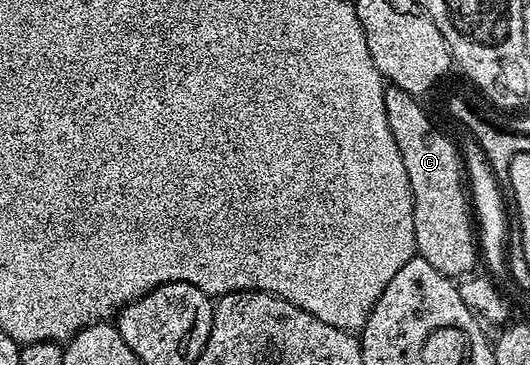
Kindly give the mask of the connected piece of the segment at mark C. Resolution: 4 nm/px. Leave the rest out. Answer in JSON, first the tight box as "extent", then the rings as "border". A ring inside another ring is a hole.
{"extent":[383,87,479,278],"border":[[[386,87],[385,97],[383,98],[383,106],[387,110],[387,126],[391,126],[391,138],[395,138],[395,146],[399,146],[399,154],[403,158],[403,166],[407,170],[407,178],[411,182],[411,194],[413,195],[413,217],[415,218],[415,246],[417,247],[416,255],[422,256],[427,262],[431,262],[431,266],[435,266],[435,270],[439,270],[443,275],[450,278],[465,278],[474,271],[473,268],[477,264],[477,252],[479,256],[479,240],[475,235],[475,216],[471,211],[471,196],[467,191],[467,180],[463,175],[463,156],[457,153],[457,148],[433,125],[433,120],[427,113],[421,109],[422,101],[418,97],[407,94],[407,90],[399,90],[398,88]]]}

